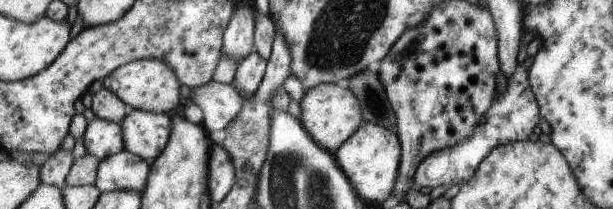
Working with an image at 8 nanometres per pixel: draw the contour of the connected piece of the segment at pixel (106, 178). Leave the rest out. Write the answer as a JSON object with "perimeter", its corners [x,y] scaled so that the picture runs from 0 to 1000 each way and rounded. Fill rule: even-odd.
{"perimeter":[[[201,713],[162,770],[152,885],[163,923],[188,909],[232,923],[241,842],[243,794],[235,766]]]}

